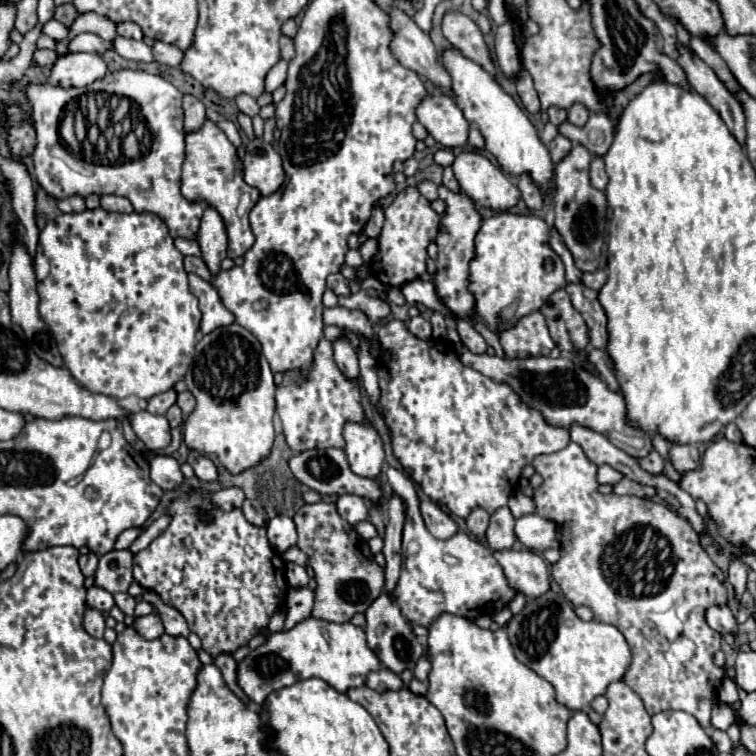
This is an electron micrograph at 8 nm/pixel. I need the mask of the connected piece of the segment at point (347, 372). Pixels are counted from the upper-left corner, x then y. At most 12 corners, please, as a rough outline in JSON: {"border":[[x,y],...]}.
{"border":[[346,340],[334,342],[334,360],[350,380],[360,378],[358,356]]}

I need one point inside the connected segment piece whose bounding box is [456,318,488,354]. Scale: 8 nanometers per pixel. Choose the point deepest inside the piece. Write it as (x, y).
(472, 340)

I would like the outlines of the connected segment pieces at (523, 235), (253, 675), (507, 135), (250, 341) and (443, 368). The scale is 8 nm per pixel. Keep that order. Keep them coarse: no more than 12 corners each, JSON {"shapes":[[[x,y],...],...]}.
{"shapes":[[[536,216],[484,218],[476,316],[504,332],[566,284]],[[310,616],[238,664],[252,702],[316,676],[338,692],[378,668],[362,628]],[[444,50],[456,104],[486,150],[542,192],[554,164],[524,110],[476,62]],[[240,324],[202,336],[184,442],[232,474],[274,442],[276,386]],[[380,326],[394,456],[466,518],[558,452],[506,384]]]}

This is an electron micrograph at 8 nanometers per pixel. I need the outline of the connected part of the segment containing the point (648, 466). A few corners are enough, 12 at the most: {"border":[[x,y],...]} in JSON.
{"border":[[656,450],[636,458],[638,466],[650,474],[664,472],[664,460]]}

